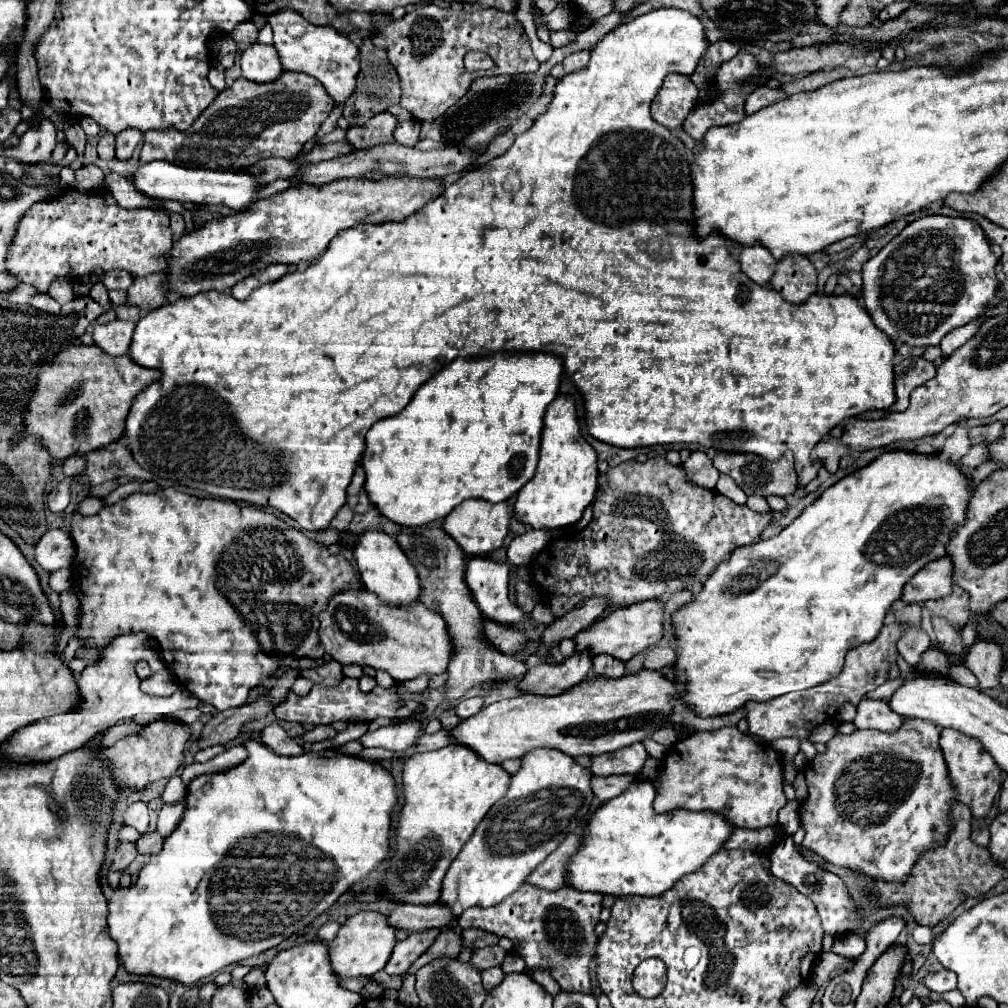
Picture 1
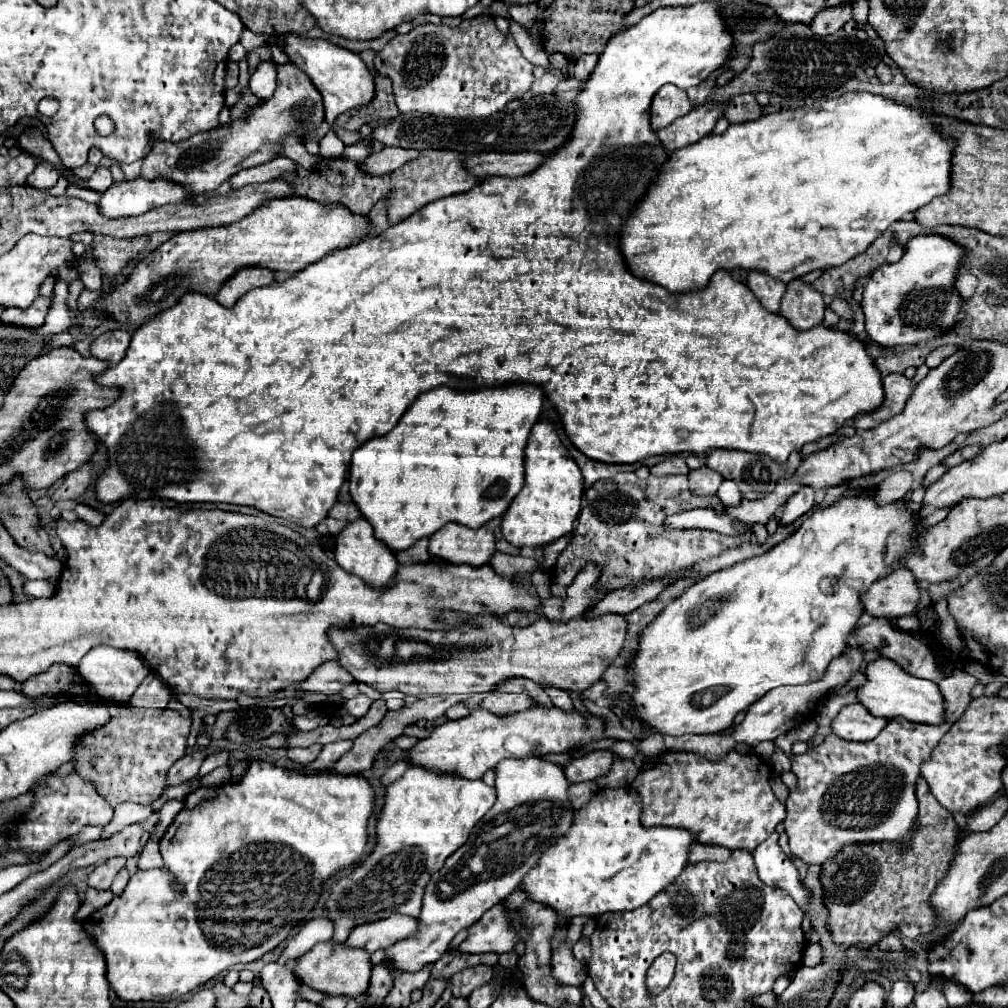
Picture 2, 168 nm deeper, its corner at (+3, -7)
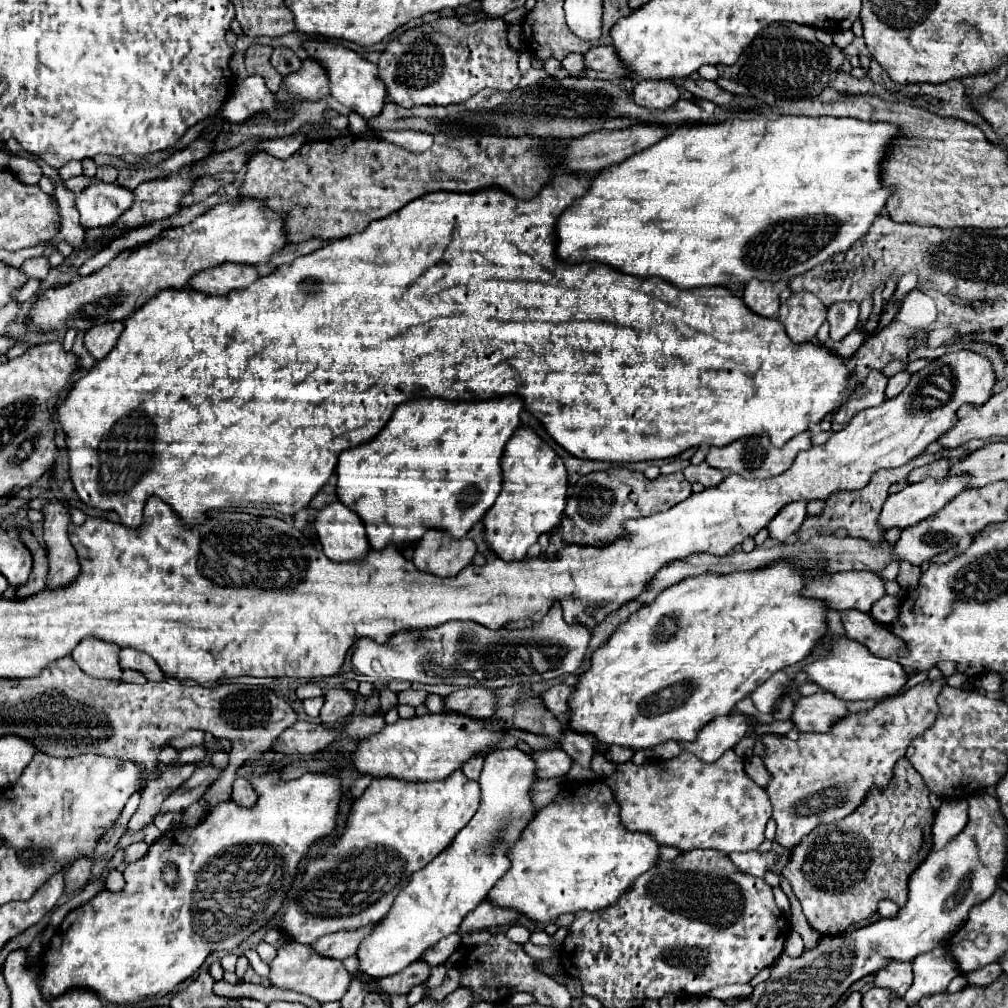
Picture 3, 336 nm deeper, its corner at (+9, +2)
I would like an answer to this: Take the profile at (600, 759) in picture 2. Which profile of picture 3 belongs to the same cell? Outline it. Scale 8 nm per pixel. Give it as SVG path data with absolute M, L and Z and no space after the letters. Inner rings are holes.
M561 748L533 752L533 758L539 762L539 778L561 778L573 766L573 758Z

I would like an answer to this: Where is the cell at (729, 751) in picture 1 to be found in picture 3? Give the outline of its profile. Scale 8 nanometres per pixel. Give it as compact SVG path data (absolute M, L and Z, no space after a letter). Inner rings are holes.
M727 750L719 760L707 764L691 752L681 752L677 758L665 762L617 766L617 772L607 778L615 798L621 804L621 822L629 830L649 832L663 846L677 846L681 852L693 848L717 848L721 852L749 852L757 850L765 840L765 824L773 814L771 800L763 786L757 786L745 772L745 762L733 750Z

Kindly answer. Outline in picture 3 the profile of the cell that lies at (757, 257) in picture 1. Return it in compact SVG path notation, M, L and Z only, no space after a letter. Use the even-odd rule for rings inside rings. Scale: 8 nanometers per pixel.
M751 280L745 286L743 292L743 302L757 314L767 316L767 318L775 318L781 300L779 300L779 292L773 288L771 282L761 282L761 280Z

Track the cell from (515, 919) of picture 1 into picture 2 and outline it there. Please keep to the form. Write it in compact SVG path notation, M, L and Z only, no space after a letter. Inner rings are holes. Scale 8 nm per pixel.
M503 905L489 909L471 929L469 937L459 945L459 953L509 953L519 941L519 935L511 929L509 919L505 919Z

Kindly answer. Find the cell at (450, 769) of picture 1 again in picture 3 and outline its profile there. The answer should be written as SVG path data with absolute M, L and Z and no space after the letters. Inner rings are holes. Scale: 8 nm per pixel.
M461 770L451 774L451 778L433 782L409 782L395 776L373 778L363 796L355 800L347 828L337 840L335 848L329 848L325 852L325 860L313 860L307 866L303 882L297 886L297 890L293 890L293 896L287 898L289 906L283 916L283 924L279 922L279 930L289 934L297 942L313 944L325 934L353 930L385 918L397 894L411 880L411 874L427 866L453 842L455 834L463 826L467 826L469 818L479 808L479 794L479 782L469 780Z

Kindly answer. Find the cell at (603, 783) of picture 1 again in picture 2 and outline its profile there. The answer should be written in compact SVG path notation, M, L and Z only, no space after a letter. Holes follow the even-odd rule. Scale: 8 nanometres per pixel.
M593 781L569 785L569 801L573 803L573 809L579 809L581 805L585 805L595 791L597 791L597 785Z

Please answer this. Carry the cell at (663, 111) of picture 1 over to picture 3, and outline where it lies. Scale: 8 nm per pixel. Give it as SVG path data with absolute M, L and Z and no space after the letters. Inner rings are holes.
M643 80L633 88L633 102L649 110L673 108L679 100L679 88L671 80Z

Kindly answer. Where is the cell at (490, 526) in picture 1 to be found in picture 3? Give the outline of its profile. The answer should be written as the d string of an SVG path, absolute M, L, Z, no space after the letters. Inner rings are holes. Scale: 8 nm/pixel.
M427 530L415 548L413 562L419 570L447 578L471 564L475 554L477 544L471 538L463 536L457 540L443 530Z

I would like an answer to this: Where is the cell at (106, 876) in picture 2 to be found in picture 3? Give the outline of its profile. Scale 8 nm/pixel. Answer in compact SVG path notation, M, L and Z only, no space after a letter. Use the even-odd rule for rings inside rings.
M79 858L71 864L69 872L65 874L65 882L67 882L67 894L83 888L91 876L91 870L93 870L93 860L91 858Z

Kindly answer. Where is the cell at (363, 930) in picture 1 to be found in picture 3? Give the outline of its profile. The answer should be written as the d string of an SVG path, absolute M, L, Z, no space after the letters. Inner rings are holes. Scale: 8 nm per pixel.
M287 940L277 950L277 956L273 958L273 962L269 966L271 966L269 980L273 986L307 994L307 996L319 1000L321 1004L341 1000L345 996L345 992L349 990L349 984L351 984L351 974L347 972L347 968L343 966L341 960L321 956L313 950L313 946L299 944L295 940Z

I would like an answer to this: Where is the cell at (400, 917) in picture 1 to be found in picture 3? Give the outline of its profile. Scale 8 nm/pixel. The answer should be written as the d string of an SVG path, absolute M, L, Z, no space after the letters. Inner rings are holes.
M369 924L357 930L343 930L343 932L333 932L327 934L323 938L319 938L315 944L315 950L319 950L319 954L327 954L329 958L339 958L345 960L349 956L355 956L359 950L359 944L365 936L369 936L373 930L377 928L377 924Z

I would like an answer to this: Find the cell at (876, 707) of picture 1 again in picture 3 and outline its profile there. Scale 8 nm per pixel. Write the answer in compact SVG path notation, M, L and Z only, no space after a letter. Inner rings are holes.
M817 692L799 700L791 720L799 732L829 732L835 722L867 712L873 706L873 702L845 702L831 692Z

